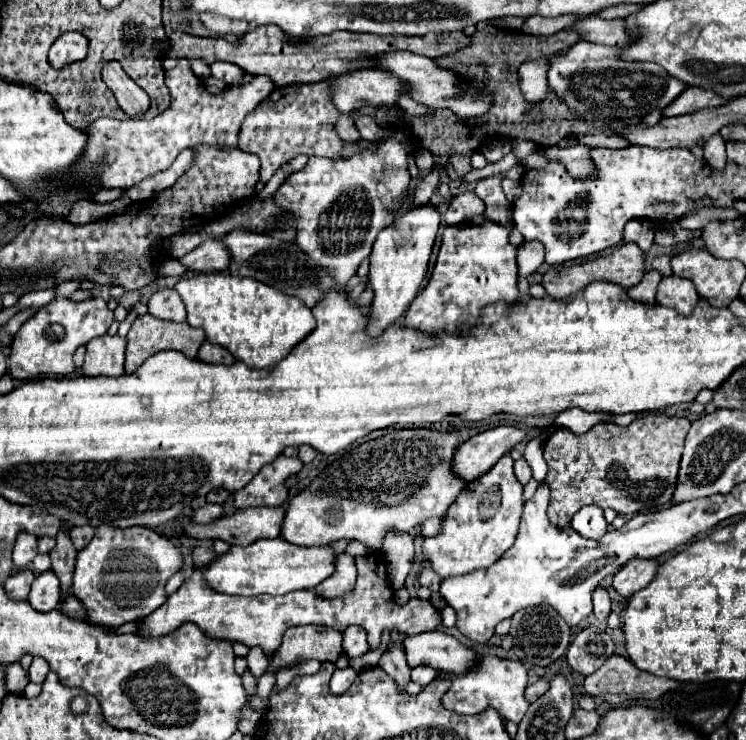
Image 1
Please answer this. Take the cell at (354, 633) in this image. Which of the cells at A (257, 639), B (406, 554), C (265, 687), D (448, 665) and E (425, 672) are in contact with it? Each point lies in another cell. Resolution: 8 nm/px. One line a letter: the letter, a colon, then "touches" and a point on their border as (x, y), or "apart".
A: touches (363, 630)
B: apart
C: apart
D: apart
E: apart

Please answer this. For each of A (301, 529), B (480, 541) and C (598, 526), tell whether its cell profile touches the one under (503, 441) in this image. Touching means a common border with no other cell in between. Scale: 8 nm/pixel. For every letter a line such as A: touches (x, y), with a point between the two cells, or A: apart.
A: touches (450, 464)
B: touches (488, 470)
C: apart

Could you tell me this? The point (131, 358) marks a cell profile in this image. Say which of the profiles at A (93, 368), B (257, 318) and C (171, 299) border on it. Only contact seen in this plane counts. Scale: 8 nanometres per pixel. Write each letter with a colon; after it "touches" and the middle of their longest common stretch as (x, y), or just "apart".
A: touches (124, 355)
B: touches (196, 327)
C: touches (165, 319)

